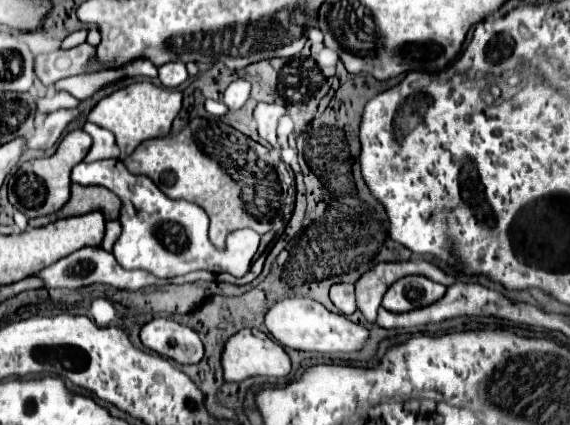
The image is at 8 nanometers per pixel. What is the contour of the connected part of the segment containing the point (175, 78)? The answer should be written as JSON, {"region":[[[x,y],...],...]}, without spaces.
{"region":[[[168,62],[164,66],[158,68],[158,78],[160,82],[166,86],[166,88],[176,88],[180,86],[186,78],[188,78],[188,72],[186,72],[186,66],[180,64],[180,62]]]}

